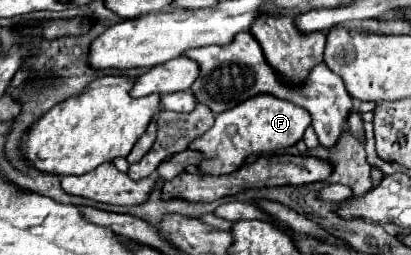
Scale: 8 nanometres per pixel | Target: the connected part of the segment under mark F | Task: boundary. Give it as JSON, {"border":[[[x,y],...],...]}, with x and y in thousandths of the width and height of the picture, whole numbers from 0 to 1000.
{"border":[[[620,369],[601,400],[582,400],[577,416],[538,439],[523,463],[523,486],[513,510],[504,510],[494,533],[474,541],[460,580],[484,588],[499,604],[499,627],[484,643],[484,659],[509,690],[557,682],[577,667],[596,620],[625,604],[664,604],[674,588],[689,588],[723,549],[737,541],[742,502],[757,486],[757,447],[718,416],[713,400],[669,384],[659,369]]]}

